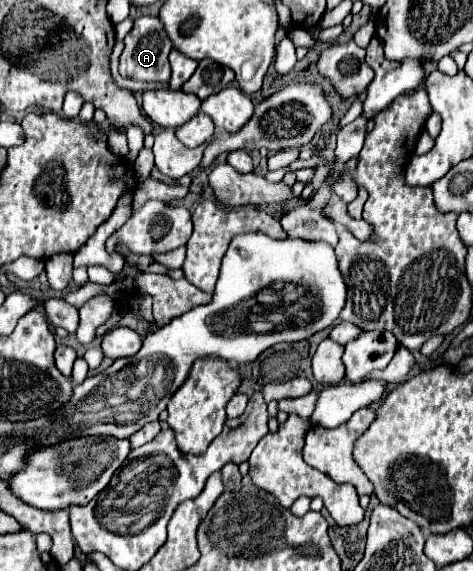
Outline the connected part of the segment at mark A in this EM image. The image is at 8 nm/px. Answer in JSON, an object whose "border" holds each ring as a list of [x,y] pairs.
{"border":[[[141,16],[135,20],[133,30],[125,38],[125,50],[121,56],[123,58],[123,72],[129,72],[129,78],[133,80],[153,80],[153,82],[169,82],[171,76],[171,66],[169,66],[169,52],[173,44],[161,24],[159,18],[155,16]]]}

